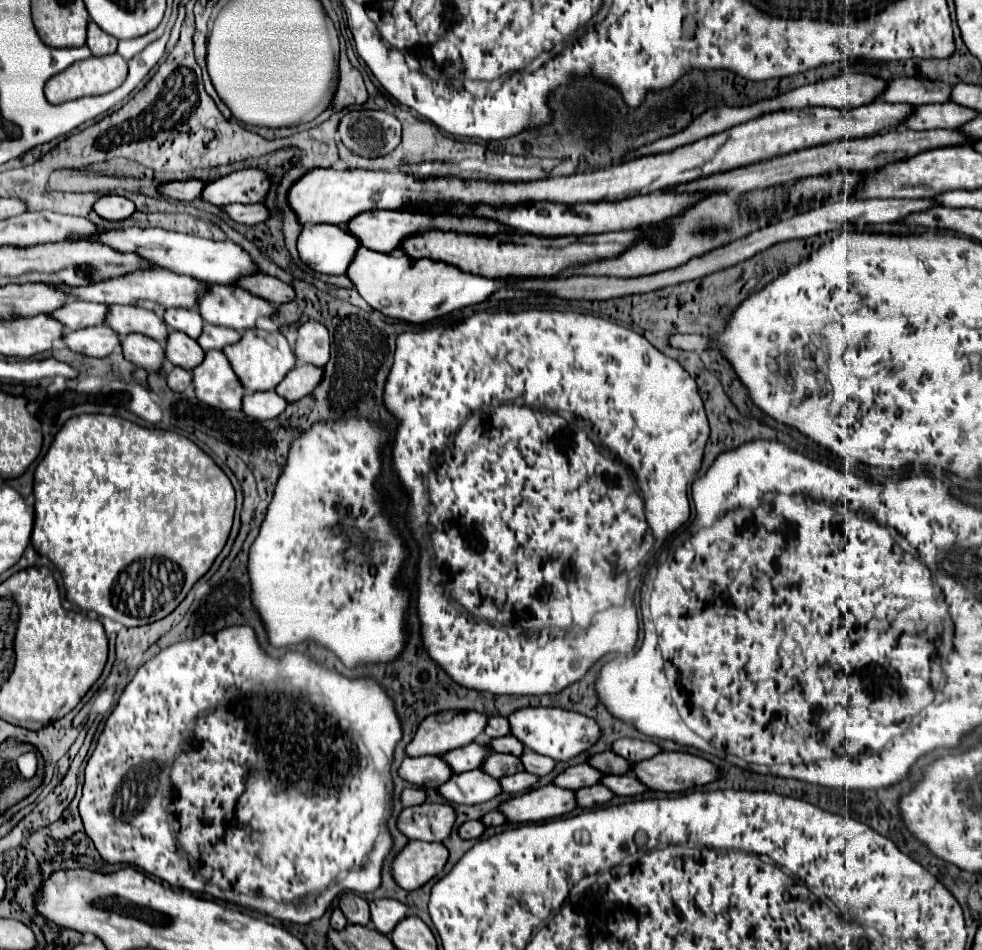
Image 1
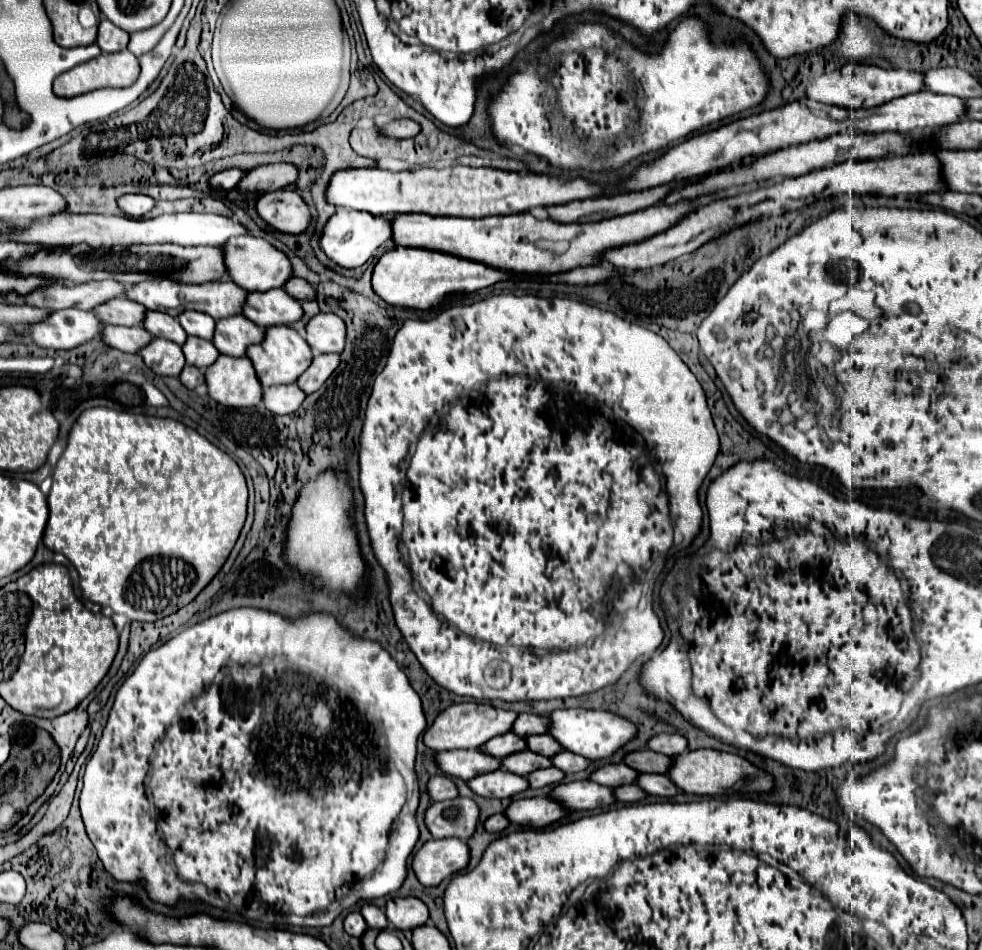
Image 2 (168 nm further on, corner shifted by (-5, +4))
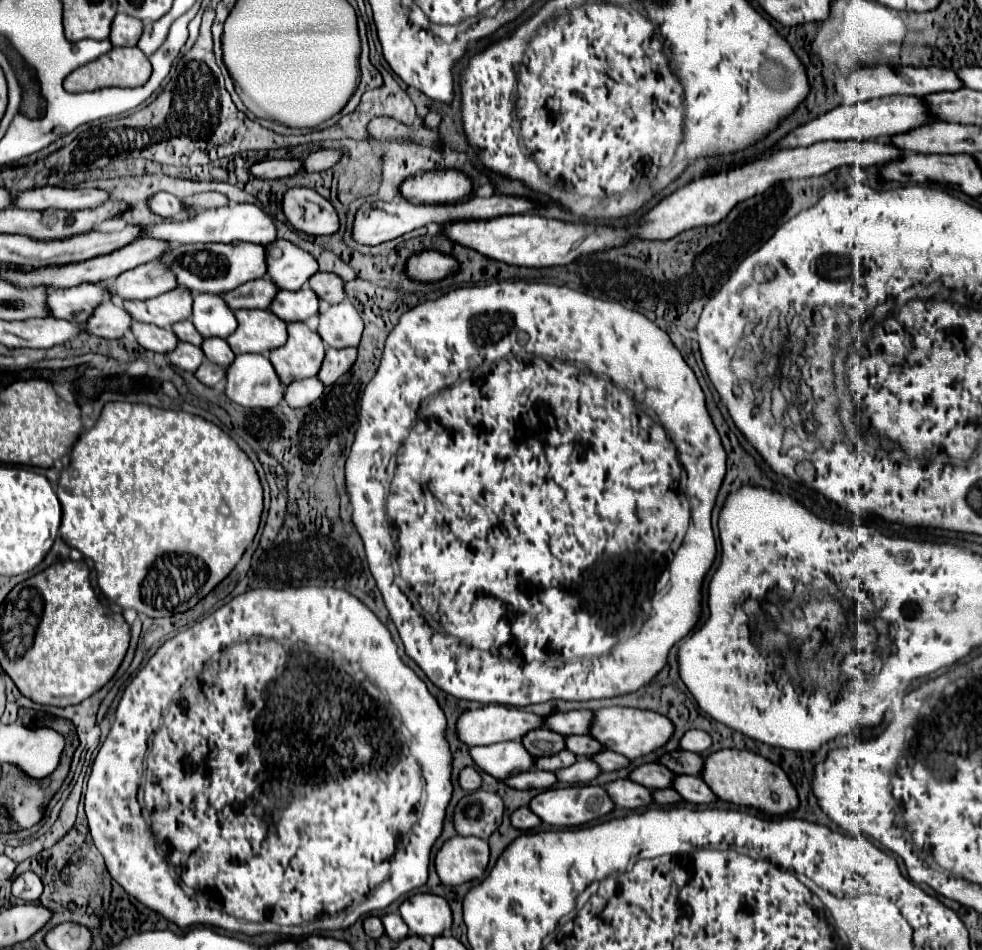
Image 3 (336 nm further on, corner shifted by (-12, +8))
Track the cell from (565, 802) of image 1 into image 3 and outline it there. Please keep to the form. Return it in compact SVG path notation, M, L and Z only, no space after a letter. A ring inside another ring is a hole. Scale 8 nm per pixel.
M613 780L607 782L603 788L609 798L615 800L613 804L619 808L641 808L651 802L651 790L631 780Z

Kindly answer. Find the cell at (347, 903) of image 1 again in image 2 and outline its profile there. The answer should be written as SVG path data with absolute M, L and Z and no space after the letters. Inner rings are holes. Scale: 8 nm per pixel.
M364 904L362 910L360 910L360 914L364 916L368 928L386 930L386 926L388 926L388 918L386 918L386 914L384 914L380 908L376 908L374 904Z

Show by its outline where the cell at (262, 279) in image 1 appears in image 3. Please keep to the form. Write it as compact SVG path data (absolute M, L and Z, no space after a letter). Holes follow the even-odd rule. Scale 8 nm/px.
M315 272L315 276L309 278L309 286L319 296L319 300L323 300L327 304L339 304L345 298L343 280L335 274Z

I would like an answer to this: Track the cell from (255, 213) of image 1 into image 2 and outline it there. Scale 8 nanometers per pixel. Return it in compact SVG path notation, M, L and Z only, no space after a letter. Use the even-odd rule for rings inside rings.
M294 190L262 194L258 200L258 214L284 234L302 234L308 230L312 220L310 206Z

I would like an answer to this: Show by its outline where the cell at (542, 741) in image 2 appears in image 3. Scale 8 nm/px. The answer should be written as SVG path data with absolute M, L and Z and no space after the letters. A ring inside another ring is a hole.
M567 736L565 738L565 746L575 756L591 756L591 754L603 750L599 746L599 742L593 740L593 738L589 738L589 736Z

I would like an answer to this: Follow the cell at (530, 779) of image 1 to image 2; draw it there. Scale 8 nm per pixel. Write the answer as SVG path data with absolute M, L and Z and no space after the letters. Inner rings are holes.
M544 768L544 770L536 770L528 776L530 780L530 788L544 788L550 784L560 784L564 780L564 772L560 772L560 768Z

